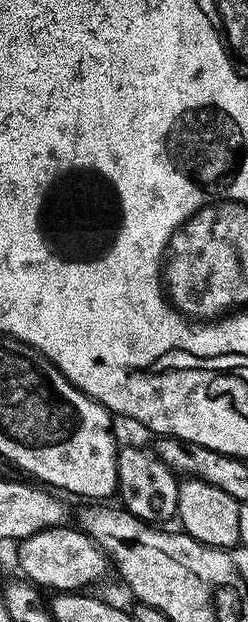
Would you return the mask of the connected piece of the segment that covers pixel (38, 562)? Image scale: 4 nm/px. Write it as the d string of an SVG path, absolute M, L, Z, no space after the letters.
M66 525L53 531L41 531L20 544L24 578L30 579L36 587L50 587L53 593L81 593L111 571L110 560L98 547L97 542L89 538L84 531L72 531L71 527Z

